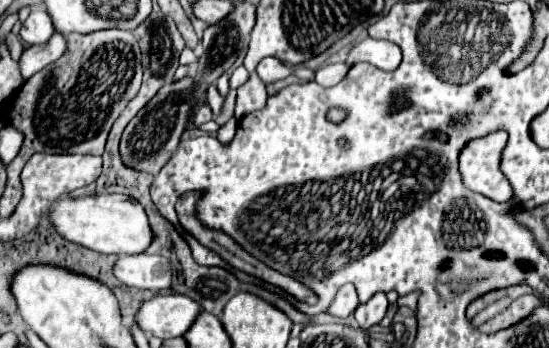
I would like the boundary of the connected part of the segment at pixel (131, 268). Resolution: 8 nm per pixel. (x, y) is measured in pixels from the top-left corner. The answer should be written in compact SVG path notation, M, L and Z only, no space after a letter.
M145 252L135 256L119 256L113 266L113 274L125 286L149 288L157 292L171 286L169 260L161 256L149 256Z

